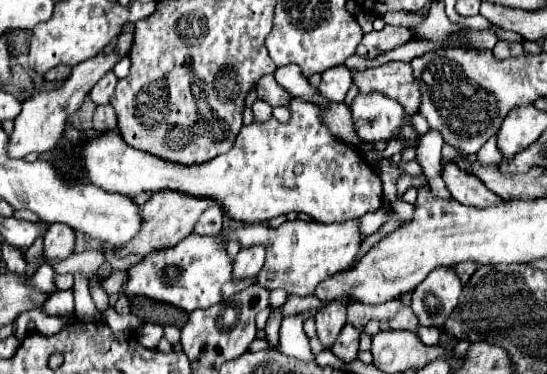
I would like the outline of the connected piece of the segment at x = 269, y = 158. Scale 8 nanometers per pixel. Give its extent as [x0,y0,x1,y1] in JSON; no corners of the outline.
[73,98,383,224]

